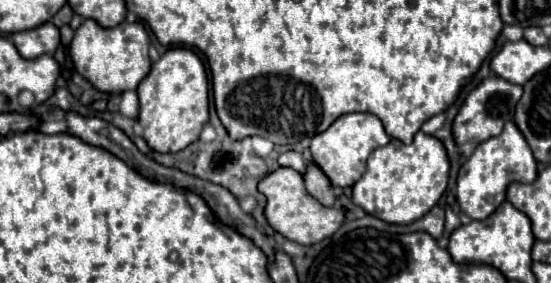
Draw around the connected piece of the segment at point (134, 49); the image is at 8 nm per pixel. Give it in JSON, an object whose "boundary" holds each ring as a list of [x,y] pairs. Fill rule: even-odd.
{"boundary":[[[84,20],[80,28],[74,32],[70,44],[70,56],[76,66],[76,72],[86,78],[96,90],[112,94],[112,92],[126,92],[136,90],[142,78],[150,70],[148,58],[150,38],[146,28],[140,22],[122,22],[114,28],[100,28],[94,20]]]}

